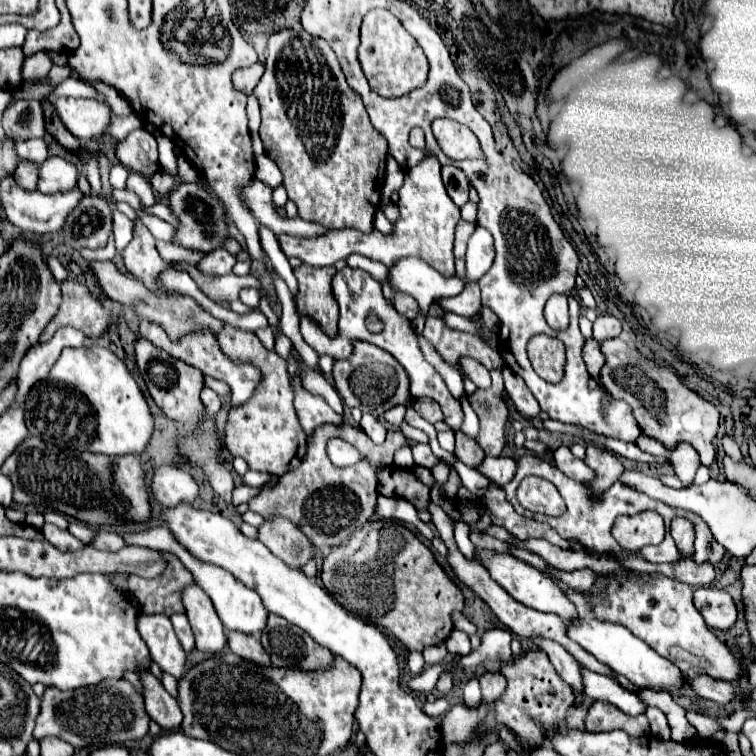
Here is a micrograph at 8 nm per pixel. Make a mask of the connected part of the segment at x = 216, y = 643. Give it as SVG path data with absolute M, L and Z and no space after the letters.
M196 584L186 586L182 592L182 600L186 606L186 616L196 636L196 648L208 654L224 652L228 646L226 628L224 624L220 624L212 600L204 594L204 590L200 590L200 586Z

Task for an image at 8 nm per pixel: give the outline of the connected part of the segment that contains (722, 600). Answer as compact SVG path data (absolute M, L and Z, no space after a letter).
M696 588L694 592L696 610L704 616L706 624L714 630L728 630L734 626L738 610L732 596L726 590L718 588Z

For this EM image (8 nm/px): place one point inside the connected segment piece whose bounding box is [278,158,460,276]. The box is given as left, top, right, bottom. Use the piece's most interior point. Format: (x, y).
(428, 218)

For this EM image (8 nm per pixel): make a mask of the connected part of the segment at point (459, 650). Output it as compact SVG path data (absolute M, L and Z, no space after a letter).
M450 634L450 638L446 640L446 646L450 654L470 654L472 650L468 634Z

